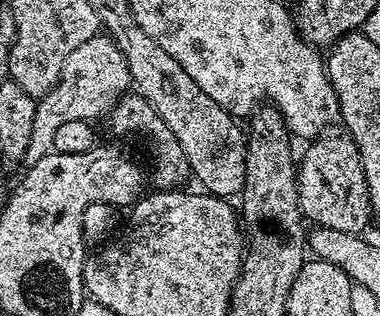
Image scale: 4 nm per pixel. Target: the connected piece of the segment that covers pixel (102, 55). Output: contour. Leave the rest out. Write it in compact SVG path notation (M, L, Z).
M105 32L91 36L91 40L79 44L63 64L59 80L42 98L37 99L35 124L31 127L31 140L28 141L23 162L26 167L39 164L54 151L55 128L67 124L67 120L97 120L97 117L108 115L116 106L121 95L130 89L127 60L123 52Z

